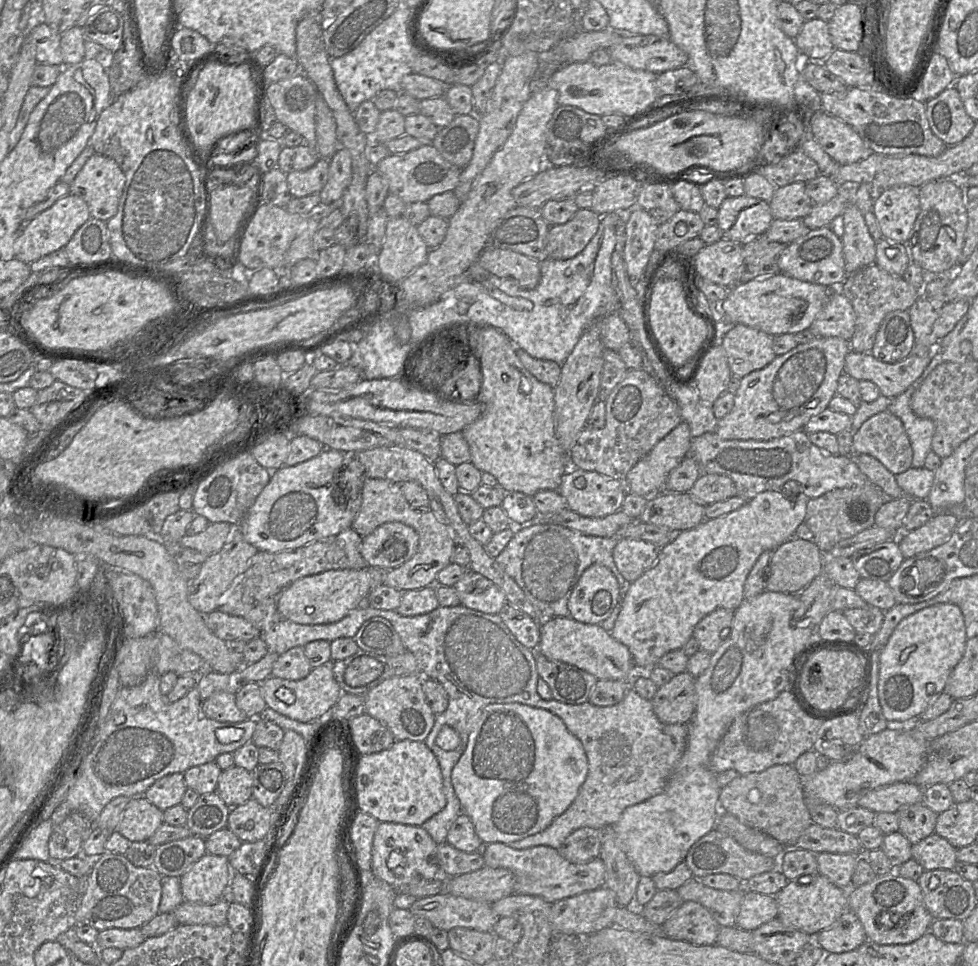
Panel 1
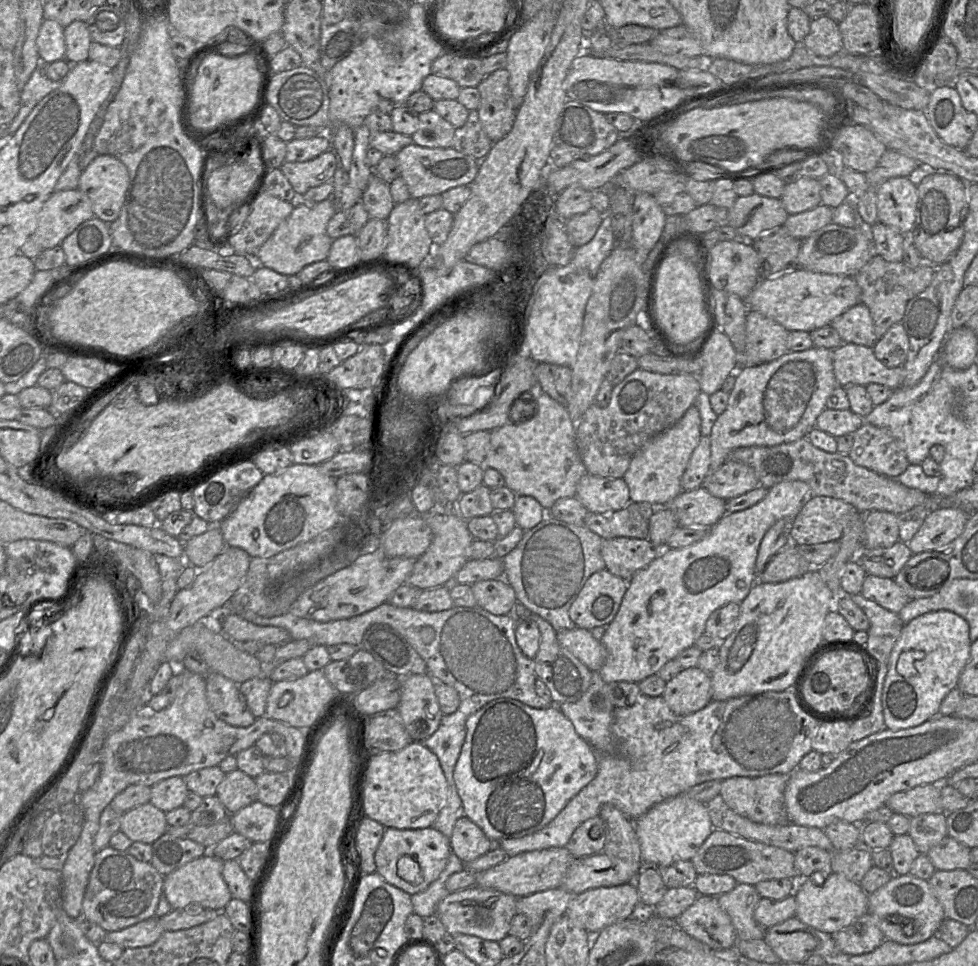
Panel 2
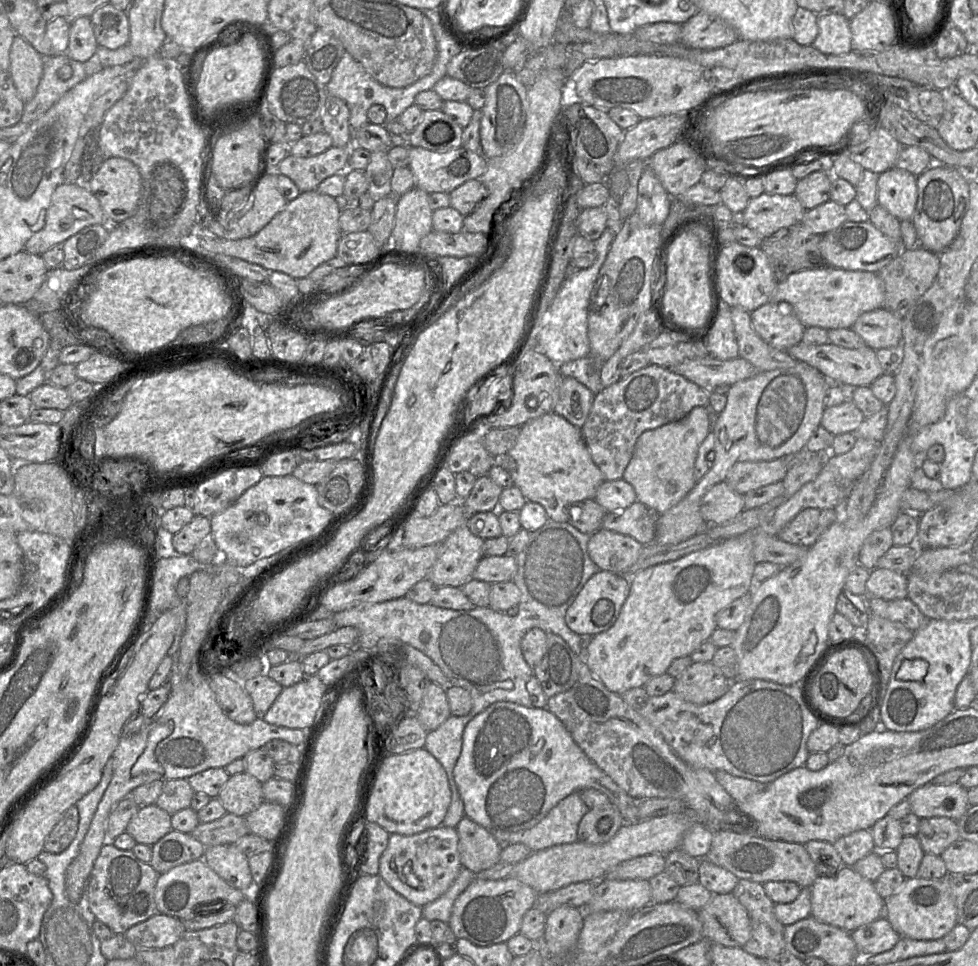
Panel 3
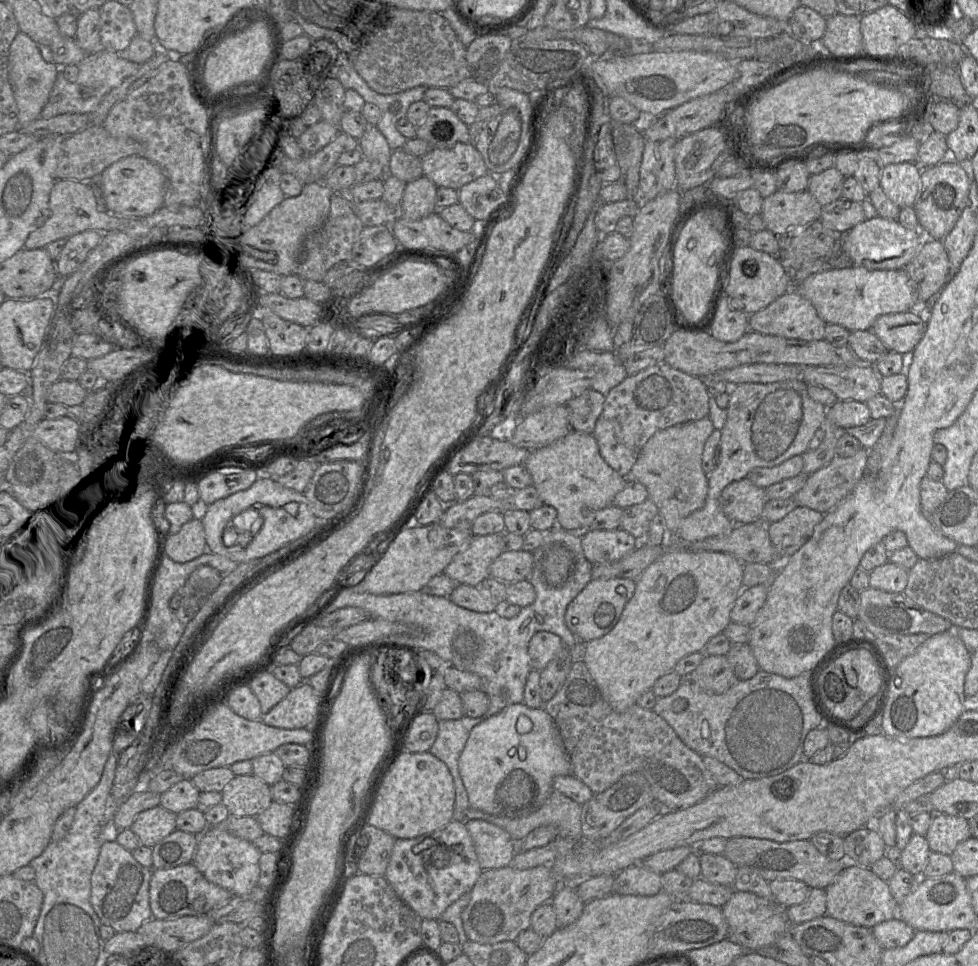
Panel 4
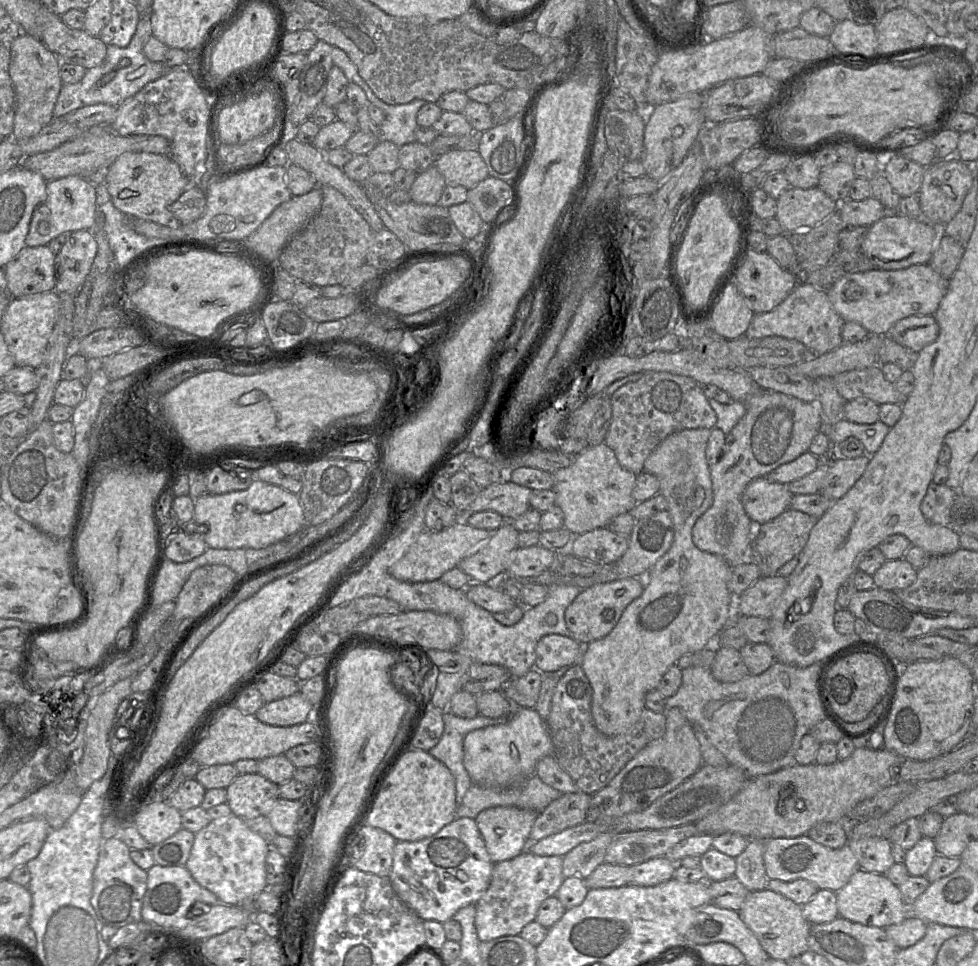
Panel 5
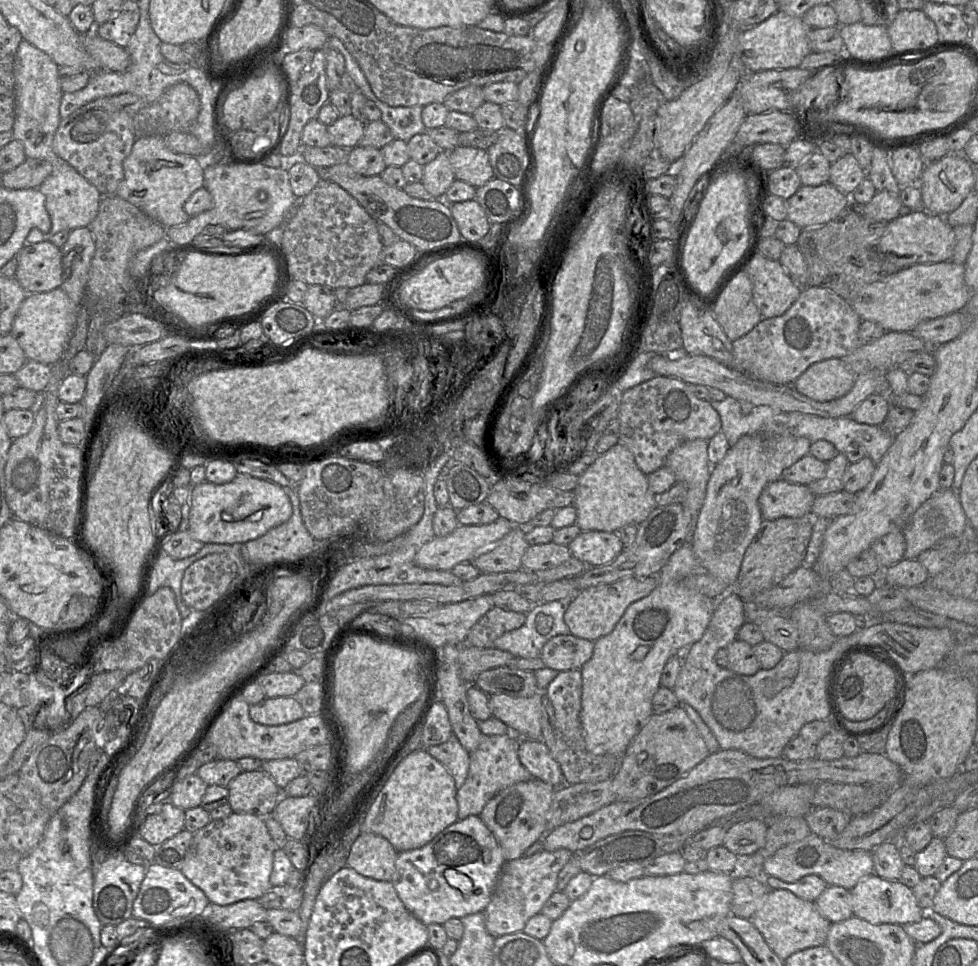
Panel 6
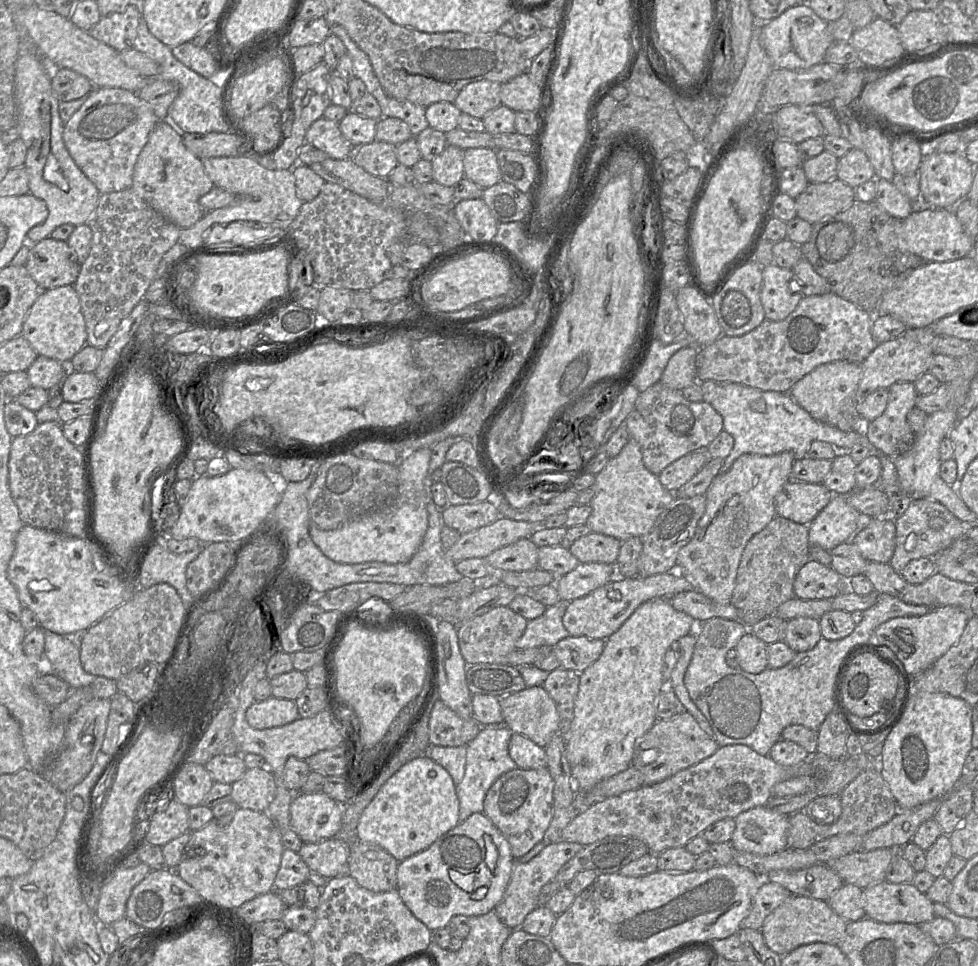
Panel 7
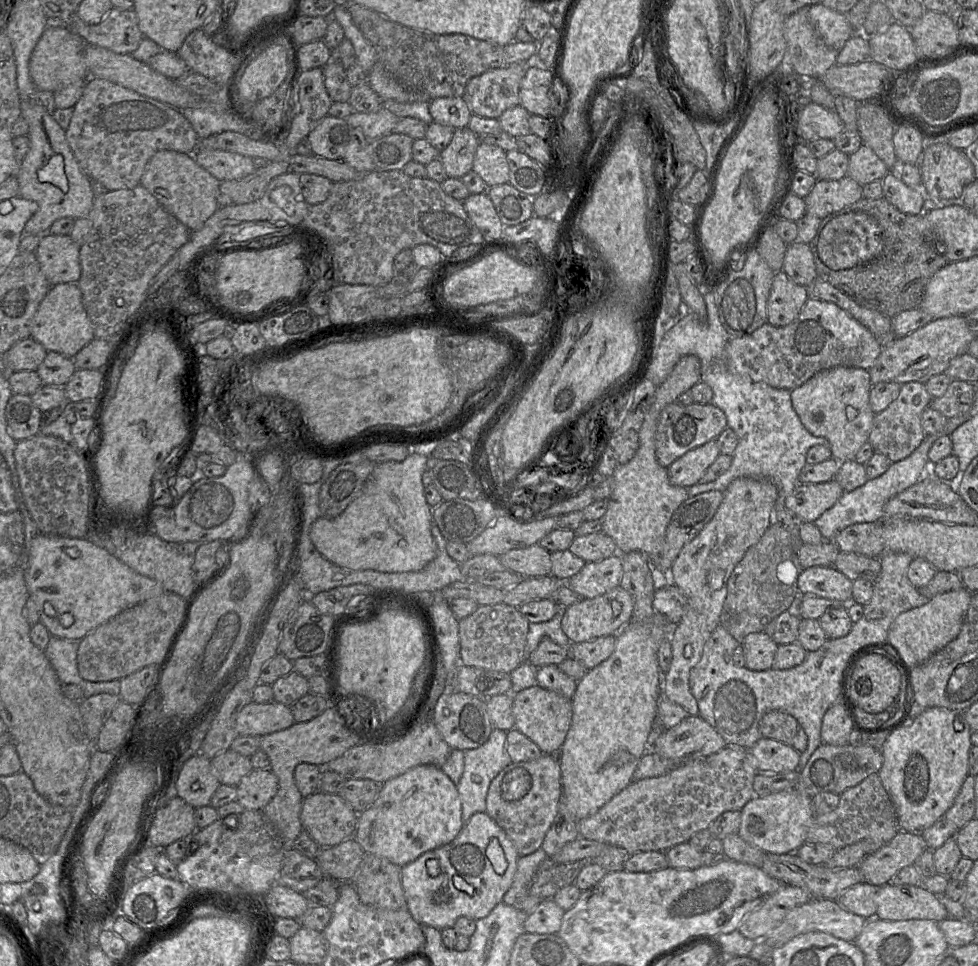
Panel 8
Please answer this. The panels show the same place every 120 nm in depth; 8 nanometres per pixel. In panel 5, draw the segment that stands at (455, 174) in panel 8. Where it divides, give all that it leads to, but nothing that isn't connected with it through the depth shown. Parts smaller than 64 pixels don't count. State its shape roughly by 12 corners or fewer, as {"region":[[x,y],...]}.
{"region":[[432,165],[418,174],[409,193],[417,204],[437,205],[446,180]]}

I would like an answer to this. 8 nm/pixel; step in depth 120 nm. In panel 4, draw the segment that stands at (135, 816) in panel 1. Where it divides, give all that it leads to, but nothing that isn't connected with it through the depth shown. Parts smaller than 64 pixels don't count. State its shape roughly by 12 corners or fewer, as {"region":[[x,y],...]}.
{"region":[[158,805],[130,829],[153,848],[177,829],[177,814]]}

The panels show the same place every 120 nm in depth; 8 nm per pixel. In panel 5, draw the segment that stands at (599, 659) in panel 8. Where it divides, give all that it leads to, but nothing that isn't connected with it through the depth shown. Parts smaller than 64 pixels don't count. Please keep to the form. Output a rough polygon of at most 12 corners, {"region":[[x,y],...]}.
{"region":[[559,634],[536,645],[535,667],[552,673],[578,663],[584,645]]}

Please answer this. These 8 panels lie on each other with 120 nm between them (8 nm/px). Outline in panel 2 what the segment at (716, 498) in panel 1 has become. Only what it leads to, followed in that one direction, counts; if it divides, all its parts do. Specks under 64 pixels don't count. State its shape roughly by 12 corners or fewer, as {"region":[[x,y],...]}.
{"region":[[730,459],[702,487],[725,501],[759,486],[752,467]]}

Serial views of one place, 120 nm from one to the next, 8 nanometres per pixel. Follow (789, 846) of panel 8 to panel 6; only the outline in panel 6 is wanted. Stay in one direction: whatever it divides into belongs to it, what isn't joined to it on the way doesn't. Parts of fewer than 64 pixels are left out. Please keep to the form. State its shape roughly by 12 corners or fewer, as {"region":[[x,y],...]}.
{"region":[[749,819],[726,829],[722,846],[740,859],[765,844],[768,822]]}

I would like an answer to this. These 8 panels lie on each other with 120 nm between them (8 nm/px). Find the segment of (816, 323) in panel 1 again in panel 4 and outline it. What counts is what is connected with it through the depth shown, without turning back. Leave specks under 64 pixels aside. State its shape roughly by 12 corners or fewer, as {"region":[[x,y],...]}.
{"region":[[926,311],[882,315],[871,331],[889,352],[910,356]]}

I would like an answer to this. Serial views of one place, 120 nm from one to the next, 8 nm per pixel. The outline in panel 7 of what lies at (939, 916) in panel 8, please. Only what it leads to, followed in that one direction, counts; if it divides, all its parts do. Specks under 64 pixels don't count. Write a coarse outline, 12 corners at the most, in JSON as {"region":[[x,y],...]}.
{"region":[[912,883],[863,889],[866,917],[922,924],[933,902]]}

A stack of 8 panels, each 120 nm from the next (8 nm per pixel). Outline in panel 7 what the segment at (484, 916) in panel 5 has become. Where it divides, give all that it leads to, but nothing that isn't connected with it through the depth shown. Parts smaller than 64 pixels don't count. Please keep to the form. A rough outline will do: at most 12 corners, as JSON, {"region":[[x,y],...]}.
{"region":[[558,841],[515,860],[495,907],[512,930],[538,906],[542,887],[583,847]]}

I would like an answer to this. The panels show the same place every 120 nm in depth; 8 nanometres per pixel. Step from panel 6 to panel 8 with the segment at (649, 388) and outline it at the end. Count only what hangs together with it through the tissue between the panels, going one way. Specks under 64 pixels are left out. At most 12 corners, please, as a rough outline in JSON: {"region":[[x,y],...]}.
{"region":[[670,403],[655,455],[668,468],[727,427],[717,406]]}

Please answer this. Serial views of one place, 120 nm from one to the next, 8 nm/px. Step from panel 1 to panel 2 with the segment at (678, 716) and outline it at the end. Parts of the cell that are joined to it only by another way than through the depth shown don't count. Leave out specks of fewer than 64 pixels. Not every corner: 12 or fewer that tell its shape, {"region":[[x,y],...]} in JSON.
{"region":[[698,667],[667,682],[663,698],[677,715],[712,701],[711,676]]}

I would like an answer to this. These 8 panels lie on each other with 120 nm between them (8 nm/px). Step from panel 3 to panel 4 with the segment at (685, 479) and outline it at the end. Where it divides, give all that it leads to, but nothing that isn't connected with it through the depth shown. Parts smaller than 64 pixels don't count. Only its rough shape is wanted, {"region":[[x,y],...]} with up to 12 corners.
{"region":[[711,419],[656,431],[627,476],[672,537],[702,508]]}

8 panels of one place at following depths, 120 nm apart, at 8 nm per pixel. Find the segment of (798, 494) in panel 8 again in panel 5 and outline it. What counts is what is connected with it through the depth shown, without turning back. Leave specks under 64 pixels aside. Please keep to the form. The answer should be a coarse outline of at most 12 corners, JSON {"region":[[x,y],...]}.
{"region":[[766,477],[748,483],[741,502],[755,526],[790,508],[787,485]]}

